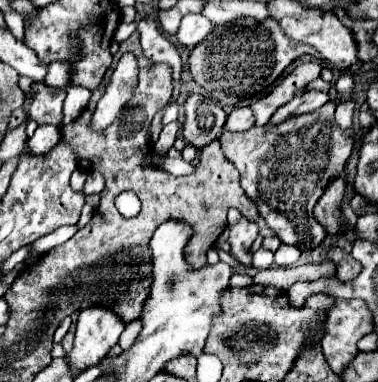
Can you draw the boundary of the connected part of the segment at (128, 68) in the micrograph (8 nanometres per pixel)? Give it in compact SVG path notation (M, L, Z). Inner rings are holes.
M126 52L122 54L104 96L97 103L90 125L93 130L103 130L104 126L108 127L114 122L114 118L132 100L136 84L138 84L138 60L132 52Z

